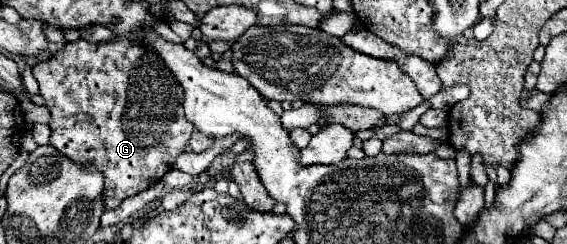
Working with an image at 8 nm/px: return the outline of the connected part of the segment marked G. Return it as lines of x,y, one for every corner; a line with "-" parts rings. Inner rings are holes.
113,35
111,41
89,43
79,39
65,43
53,59
33,65
33,77
39,83
39,93
51,113
51,145
69,159
91,165
105,175
105,207
115,209
125,197
145,191
149,185
173,167
175,159
185,151
193,123
183,113
183,87
163,63
163,59
149,47
143,47
137,35

